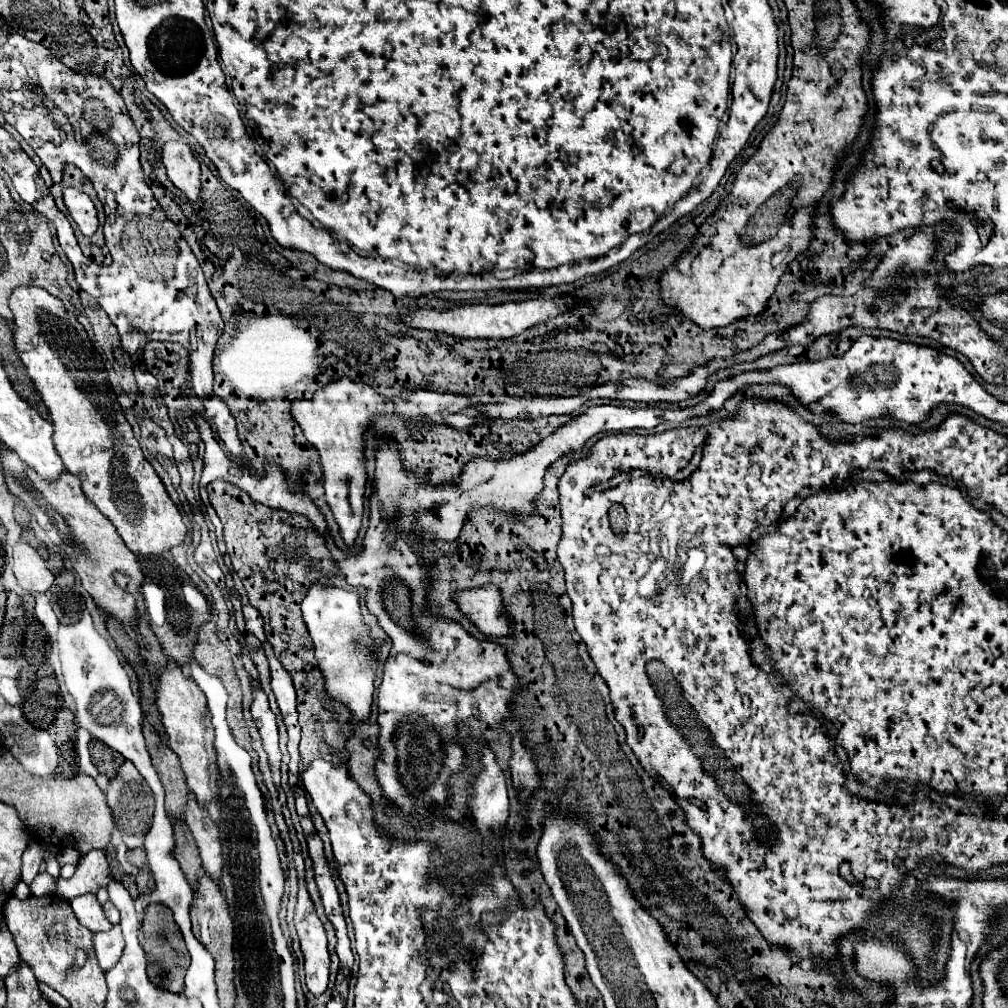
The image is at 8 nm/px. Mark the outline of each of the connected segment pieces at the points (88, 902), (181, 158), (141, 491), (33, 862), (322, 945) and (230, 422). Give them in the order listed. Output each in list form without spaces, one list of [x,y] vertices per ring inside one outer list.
[[[87,893],[87,895],[81,895],[81,897],[73,899],[71,907],[73,907],[73,913],[79,919],[79,923],[85,925],[87,929],[91,929],[91,931],[109,931],[111,923],[105,917],[105,913],[101,909],[101,903],[97,901],[97,897],[93,893]]]
[[[167,141],[163,145],[163,163],[167,167],[169,179],[179,187],[189,201],[197,201],[199,197],[199,161],[193,157],[189,145],[185,141]]]
[[[17,287],[11,295],[9,307],[15,315],[13,339],[19,357],[25,363],[27,373],[35,383],[37,391],[41,393],[41,399],[47,405],[55,425],[55,449],[59,451],[67,471],[81,481],[87,499],[91,499],[99,507],[99,511],[115,525],[125,545],[137,555],[161,555],[163,551],[169,551],[171,547],[183,543],[187,527],[183,525],[181,513],[167,495],[159,475],[145,459],[139,441],[135,439],[133,429],[123,415],[123,409],[117,403],[111,383],[107,381],[107,369],[103,367],[103,359],[99,351],[93,347],[83,325],[77,321],[75,315],[71,315],[63,307],[63,303],[57,297],[49,295],[39,287]]]
[[[31,843],[25,853],[23,853],[23,869],[21,869],[21,881],[25,881],[27,885],[35,879],[35,875],[39,873],[39,865],[41,865],[41,845],[39,843]]]
[[[295,847],[295,865],[297,865],[297,877],[299,877],[299,899],[297,899],[297,909],[295,909],[295,927],[301,939],[301,951],[305,957],[305,983],[307,989],[313,995],[321,995],[327,991],[329,985],[329,951],[327,951],[327,935],[323,929],[323,923],[315,911],[315,905],[311,901],[311,895],[307,891],[307,883],[305,883],[305,861],[301,855],[301,847]]]
[[[217,395],[211,397],[209,401],[203,399],[203,405],[205,405],[207,419],[217,427],[217,435],[221,437],[221,441],[225,443],[229,453],[235,455],[235,457],[243,457],[243,449],[241,449],[241,443],[237,439],[235,419],[233,419],[229,407]]]

